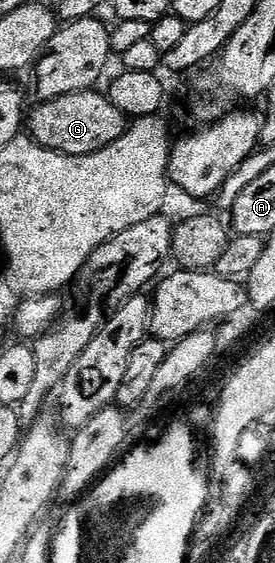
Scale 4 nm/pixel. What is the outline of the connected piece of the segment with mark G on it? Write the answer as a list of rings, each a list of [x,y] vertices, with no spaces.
[[[104,91],[76,92],[63,98],[43,100],[27,112],[27,132],[42,148],[62,152],[64,156],[95,154],[125,133],[127,117],[117,109]]]

